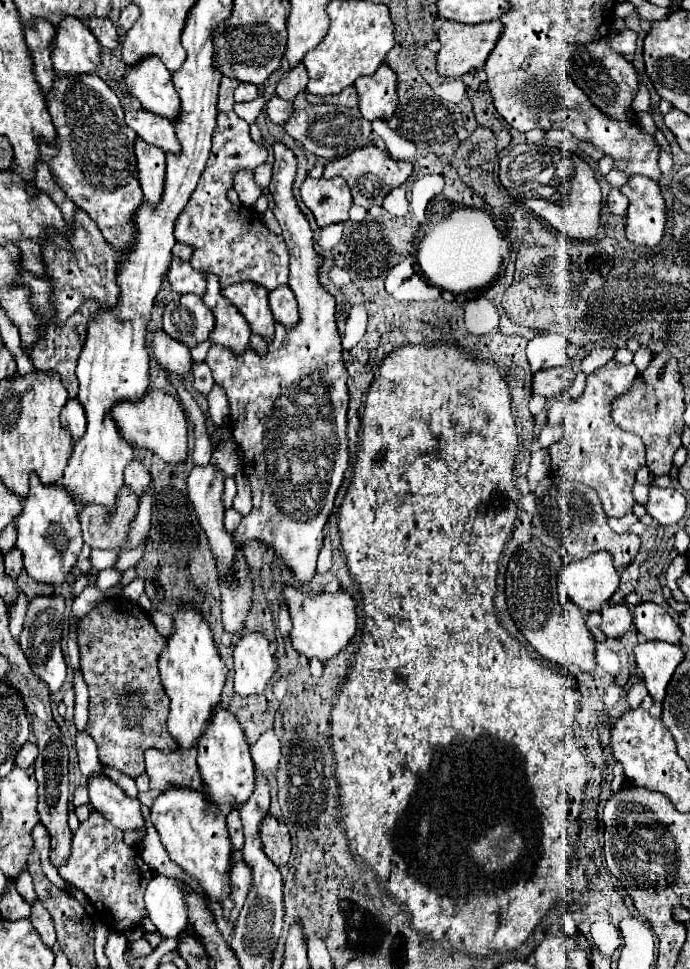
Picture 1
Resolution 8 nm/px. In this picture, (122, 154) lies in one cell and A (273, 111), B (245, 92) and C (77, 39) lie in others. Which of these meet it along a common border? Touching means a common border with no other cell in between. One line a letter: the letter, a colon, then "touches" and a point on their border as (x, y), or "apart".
A: apart
B: apart
C: touches (77, 74)

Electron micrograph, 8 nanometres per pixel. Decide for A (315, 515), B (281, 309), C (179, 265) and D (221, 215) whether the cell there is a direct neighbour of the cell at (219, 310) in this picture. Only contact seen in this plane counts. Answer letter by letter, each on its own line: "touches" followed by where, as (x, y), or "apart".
A: touches (231, 350)
B: apart
C: touches (205, 286)
D: touches (217, 279)

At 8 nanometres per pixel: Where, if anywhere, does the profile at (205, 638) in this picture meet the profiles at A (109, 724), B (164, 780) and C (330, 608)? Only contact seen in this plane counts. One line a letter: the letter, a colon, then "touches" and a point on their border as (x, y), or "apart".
A: touches (167, 697)
B: touches (186, 750)
C: apart

